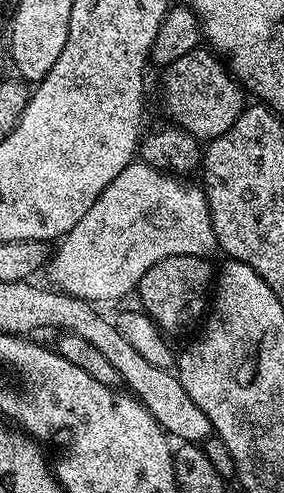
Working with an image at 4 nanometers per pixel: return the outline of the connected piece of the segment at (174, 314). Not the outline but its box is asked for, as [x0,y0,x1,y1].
[138,256,214,336]

